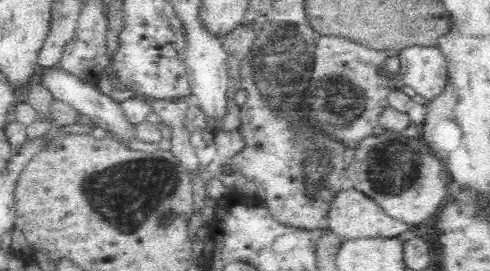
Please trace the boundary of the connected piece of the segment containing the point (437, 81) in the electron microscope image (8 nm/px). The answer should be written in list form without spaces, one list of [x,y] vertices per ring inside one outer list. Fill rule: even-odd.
[[[436,45],[405,47],[399,51],[398,58],[401,67],[397,79],[403,80],[428,101],[441,93],[448,79],[448,70],[445,56]]]

